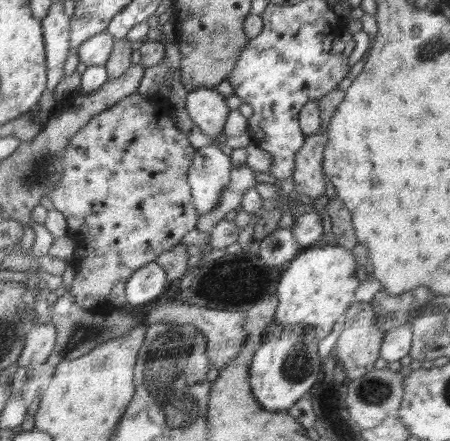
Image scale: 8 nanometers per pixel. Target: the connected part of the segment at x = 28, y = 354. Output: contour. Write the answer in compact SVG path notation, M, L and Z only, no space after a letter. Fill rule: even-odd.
M52 322L46 324L31 323L32 327L26 334L25 344L17 359L19 367L26 367L28 380L32 379L41 364L52 353L57 331Z

